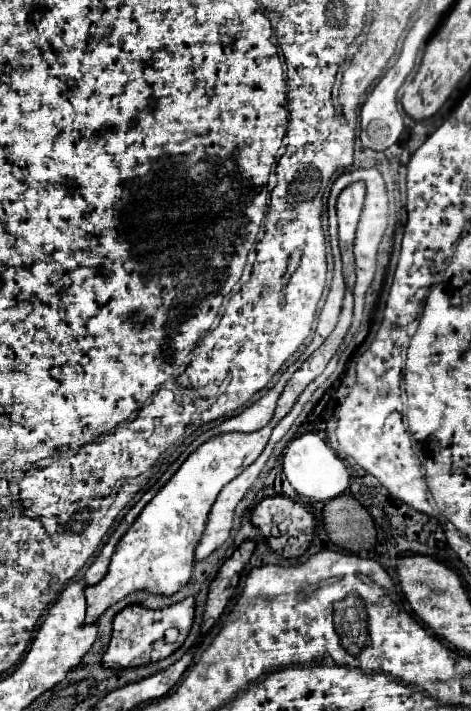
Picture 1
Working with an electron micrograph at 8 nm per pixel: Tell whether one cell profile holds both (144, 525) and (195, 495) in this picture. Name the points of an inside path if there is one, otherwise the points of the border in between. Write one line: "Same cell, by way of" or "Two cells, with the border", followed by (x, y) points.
Same cell, by way of (184, 489)

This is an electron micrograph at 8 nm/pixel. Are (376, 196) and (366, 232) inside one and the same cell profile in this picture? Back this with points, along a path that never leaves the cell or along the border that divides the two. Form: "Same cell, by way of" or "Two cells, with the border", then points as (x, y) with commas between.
Same cell, by way of (369, 214)

